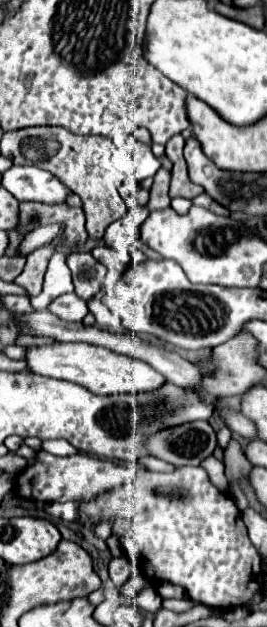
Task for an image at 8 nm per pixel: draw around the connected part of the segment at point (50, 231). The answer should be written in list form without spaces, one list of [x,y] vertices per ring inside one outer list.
[[[58,223],[36,227],[25,236],[25,240],[23,240],[23,244],[21,244],[21,254],[27,256],[27,254],[33,252],[35,248],[43,246],[45,242],[52,241],[61,231],[62,225]]]

